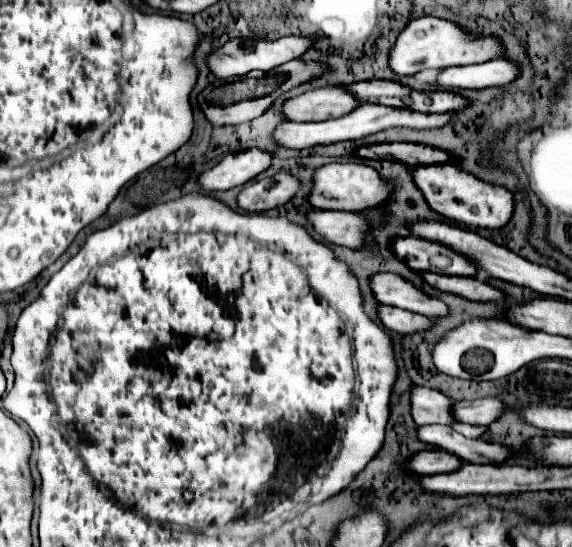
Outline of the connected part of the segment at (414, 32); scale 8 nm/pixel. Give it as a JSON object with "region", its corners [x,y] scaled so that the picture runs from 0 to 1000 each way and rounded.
{"region":[[[740,29],[740,33],[719,37],[708,59],[694,69],[694,80],[680,99],[680,113],[687,132],[694,132],[698,139],[719,139],[747,124],[816,121],[816,117],[837,117],[837,113],[851,113],[879,102],[883,102],[883,84],[872,66],[827,59],[788,37]]]}

